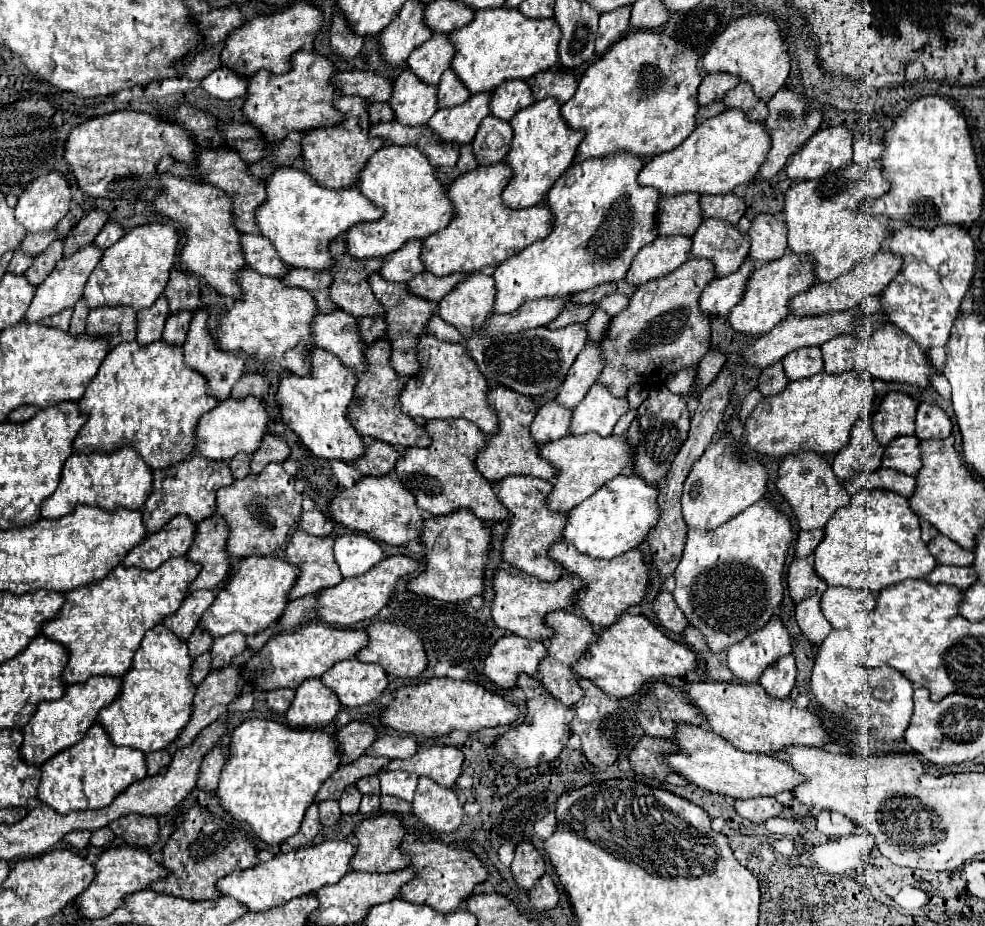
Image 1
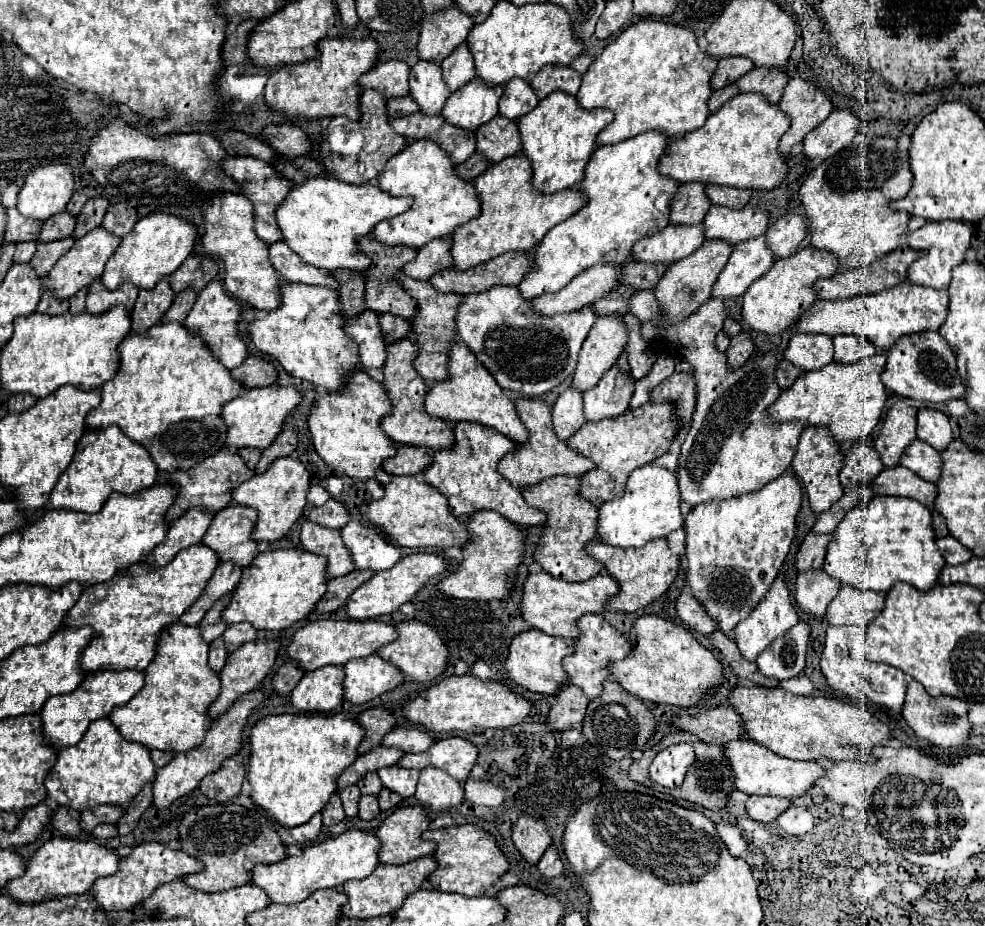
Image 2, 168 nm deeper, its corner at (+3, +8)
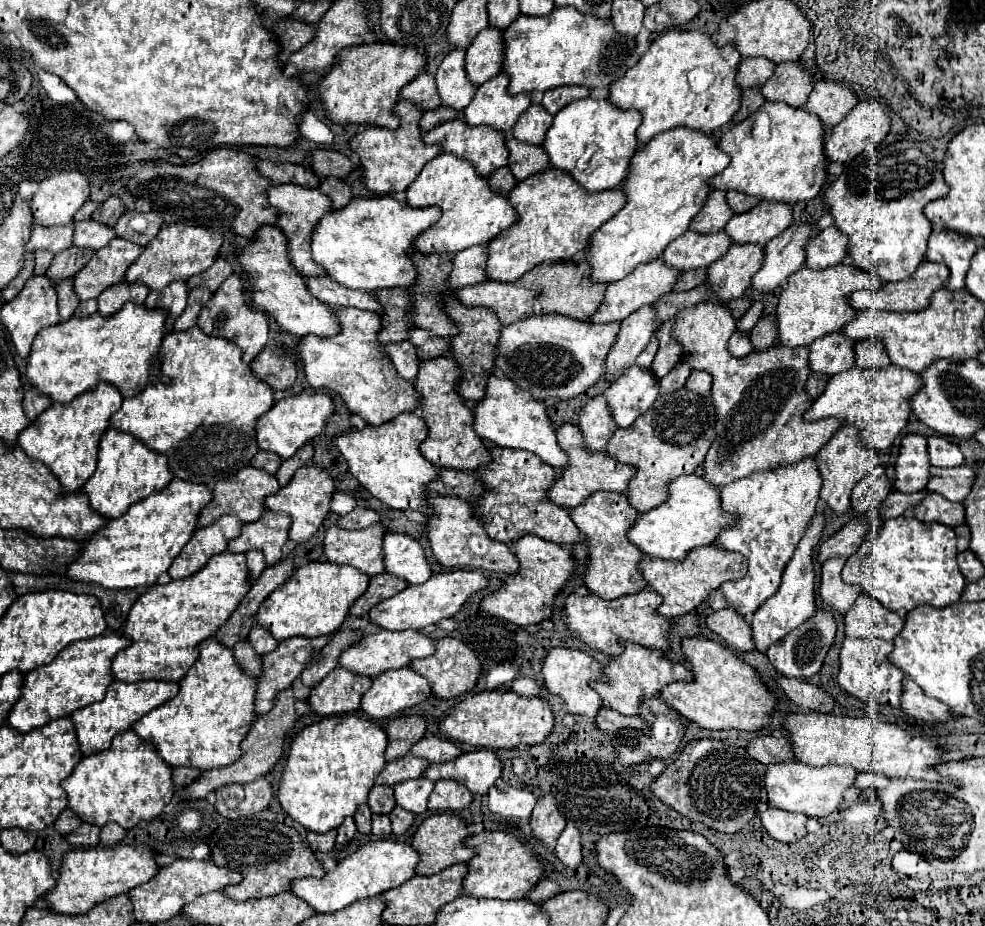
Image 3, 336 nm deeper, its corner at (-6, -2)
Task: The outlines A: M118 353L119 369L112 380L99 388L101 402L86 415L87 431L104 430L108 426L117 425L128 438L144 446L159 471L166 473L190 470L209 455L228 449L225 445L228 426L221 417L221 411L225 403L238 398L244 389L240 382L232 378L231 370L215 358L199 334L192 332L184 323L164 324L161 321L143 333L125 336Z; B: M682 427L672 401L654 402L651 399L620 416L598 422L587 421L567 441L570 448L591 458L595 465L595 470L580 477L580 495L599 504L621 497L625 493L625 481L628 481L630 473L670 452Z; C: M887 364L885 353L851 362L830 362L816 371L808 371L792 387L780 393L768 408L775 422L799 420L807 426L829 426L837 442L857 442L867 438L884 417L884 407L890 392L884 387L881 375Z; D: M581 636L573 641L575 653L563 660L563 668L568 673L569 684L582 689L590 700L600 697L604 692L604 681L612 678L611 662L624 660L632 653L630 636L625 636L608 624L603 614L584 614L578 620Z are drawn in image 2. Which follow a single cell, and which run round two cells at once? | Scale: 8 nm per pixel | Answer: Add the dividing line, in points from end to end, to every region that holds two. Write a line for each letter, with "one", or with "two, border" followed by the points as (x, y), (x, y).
A: one
B: one
C: one
D: one

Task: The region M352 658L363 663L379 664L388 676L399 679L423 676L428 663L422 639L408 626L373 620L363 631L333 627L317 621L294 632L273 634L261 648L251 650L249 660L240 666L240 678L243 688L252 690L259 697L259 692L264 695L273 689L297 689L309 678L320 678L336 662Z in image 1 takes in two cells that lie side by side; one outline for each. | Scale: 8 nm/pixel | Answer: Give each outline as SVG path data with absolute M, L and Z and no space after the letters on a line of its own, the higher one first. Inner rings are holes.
M373 620L366 629L368 643L362 650L359 650L356 659L363 663L379 664L388 676L399 679L417 679L423 676L427 666L426 651L422 639L411 631L408 626L403 626L390 621Z
M312 622L290 633L273 634L261 648L251 650L249 660L240 666L244 687L256 697L278 688L297 689L309 678L320 678L336 662L356 658L359 650L368 643L366 631L349 627L333 627L322 622Z

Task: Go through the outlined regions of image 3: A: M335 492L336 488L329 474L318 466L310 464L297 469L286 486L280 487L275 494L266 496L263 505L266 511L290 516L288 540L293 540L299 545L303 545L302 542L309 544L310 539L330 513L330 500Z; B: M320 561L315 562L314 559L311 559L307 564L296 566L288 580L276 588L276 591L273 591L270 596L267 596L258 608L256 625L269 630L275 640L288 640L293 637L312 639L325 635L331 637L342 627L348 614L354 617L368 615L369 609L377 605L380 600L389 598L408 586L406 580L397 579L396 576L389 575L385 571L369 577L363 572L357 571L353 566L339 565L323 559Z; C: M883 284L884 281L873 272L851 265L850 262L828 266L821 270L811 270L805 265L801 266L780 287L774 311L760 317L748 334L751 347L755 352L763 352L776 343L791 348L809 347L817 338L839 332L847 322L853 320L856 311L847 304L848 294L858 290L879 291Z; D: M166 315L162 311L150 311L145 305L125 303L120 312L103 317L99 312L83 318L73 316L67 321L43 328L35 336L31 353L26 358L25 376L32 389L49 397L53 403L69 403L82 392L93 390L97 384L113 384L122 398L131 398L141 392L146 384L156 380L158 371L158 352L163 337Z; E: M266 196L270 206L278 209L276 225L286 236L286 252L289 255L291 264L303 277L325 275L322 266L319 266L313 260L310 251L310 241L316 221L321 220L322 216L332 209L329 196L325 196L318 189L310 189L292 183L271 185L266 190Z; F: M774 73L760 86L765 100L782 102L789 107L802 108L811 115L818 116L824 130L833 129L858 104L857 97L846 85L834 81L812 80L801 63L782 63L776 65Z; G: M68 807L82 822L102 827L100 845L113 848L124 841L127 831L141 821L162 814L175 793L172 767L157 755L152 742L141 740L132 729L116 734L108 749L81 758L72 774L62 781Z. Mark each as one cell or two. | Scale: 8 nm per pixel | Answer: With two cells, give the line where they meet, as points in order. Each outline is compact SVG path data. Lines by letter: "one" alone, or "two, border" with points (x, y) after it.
A: one
B: two, border (370, 577), (364, 591), (350, 604), (348, 613)
C: two, border (773, 312), (775, 327), (777, 342)
D: one
E: one
F: two, border (814, 82), (808, 95), (802, 107)
G: two, border (101, 826), (108, 821), (114, 821), (126, 831)

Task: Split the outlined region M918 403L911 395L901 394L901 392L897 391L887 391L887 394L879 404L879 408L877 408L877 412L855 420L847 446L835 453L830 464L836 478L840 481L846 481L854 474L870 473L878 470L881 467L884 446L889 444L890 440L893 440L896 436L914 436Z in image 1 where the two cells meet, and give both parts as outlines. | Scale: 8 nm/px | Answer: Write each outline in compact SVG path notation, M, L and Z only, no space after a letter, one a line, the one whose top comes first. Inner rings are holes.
M887 391L877 412L869 414L871 429L881 445L896 436L914 436L918 403L911 395Z
M865 415L855 420L847 446L835 453L830 466L838 480L846 481L854 474L878 470L883 453L884 446L877 441Z

